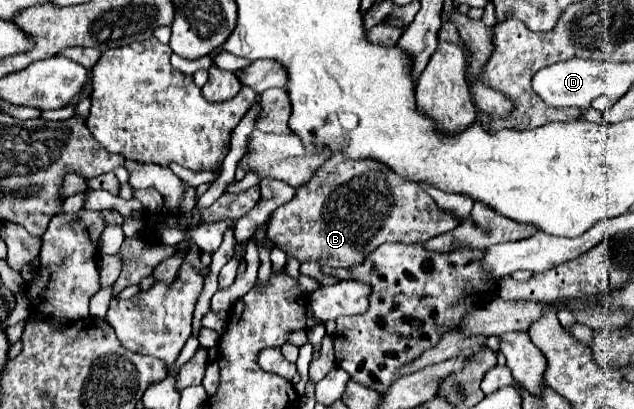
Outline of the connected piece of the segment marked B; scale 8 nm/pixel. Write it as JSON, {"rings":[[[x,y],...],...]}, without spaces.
{"rings":[[[337,153],[327,160],[314,174],[306,186],[296,188],[296,196],[277,208],[268,221],[268,238],[277,242],[287,255],[298,258],[300,262],[314,260],[318,264],[328,264],[334,268],[348,268],[352,264],[364,262],[364,258],[384,242],[424,242],[458,226],[458,220],[436,206],[436,202],[416,184],[404,180],[398,172],[392,172],[386,164],[378,160],[344,159]]]}

